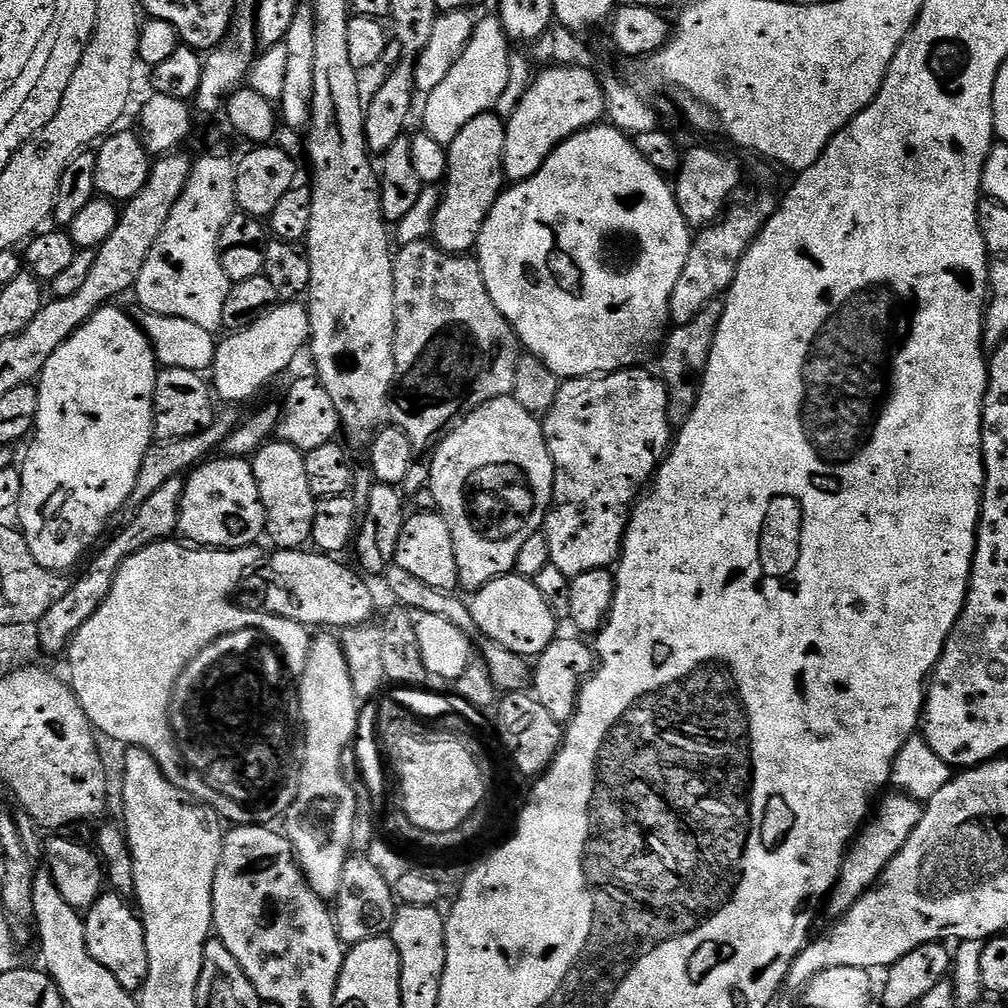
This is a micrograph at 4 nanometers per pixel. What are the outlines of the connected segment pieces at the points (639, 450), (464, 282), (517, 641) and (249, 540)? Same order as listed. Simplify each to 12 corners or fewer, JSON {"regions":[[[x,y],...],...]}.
{"regions":[[[644,366],[568,378],[542,423],[542,529],[569,578],[611,569],[674,443]],[[479,260],[394,263],[387,419],[418,454],[512,396],[522,345]],[[499,576],[473,596],[476,632],[538,658],[558,617],[535,579]],[[209,458],[187,473],[179,535],[247,548],[265,535],[251,463]]]}

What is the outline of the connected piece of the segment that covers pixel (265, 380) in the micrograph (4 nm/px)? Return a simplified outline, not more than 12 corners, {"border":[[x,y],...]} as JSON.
{"border":[[280,302],[216,345],[224,402],[256,396],[305,351],[308,309]]}

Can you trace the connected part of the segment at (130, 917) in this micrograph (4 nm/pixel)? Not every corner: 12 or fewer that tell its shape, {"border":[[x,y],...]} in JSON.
{"border":[[119,894],[84,916],[86,946],[129,990],[148,977],[144,921]]}

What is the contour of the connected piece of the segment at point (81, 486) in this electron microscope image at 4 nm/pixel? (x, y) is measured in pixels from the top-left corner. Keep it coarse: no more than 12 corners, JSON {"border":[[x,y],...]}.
{"border":[[99,308],[38,377],[14,512],[67,573],[154,442],[155,350]]}

